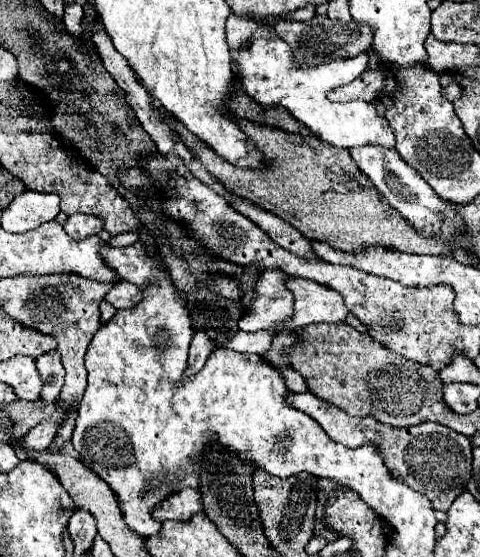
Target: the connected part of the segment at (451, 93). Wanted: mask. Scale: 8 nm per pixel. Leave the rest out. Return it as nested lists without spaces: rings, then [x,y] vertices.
[[[447,73],[441,75],[441,87],[443,87],[443,97],[449,99],[449,101],[453,101],[453,99],[457,99],[457,97],[461,95],[459,85],[457,85],[453,79],[449,79]]]

